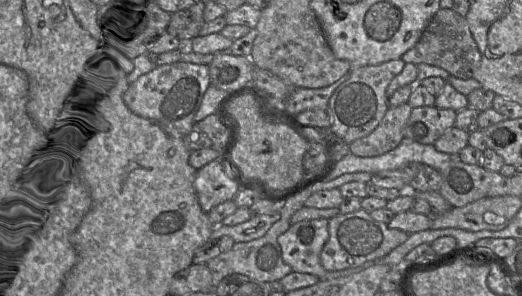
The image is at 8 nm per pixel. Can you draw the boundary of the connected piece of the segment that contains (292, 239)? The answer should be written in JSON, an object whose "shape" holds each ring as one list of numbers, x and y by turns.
{"shape":[[315,219,291,224,286,232,278,237,283,261,291,270,298,273,308,273,317,276,320,280,344,277,357,272,361,267,349,268,340,271,327,271,321,264,320,253,328,240,328,220]]}

